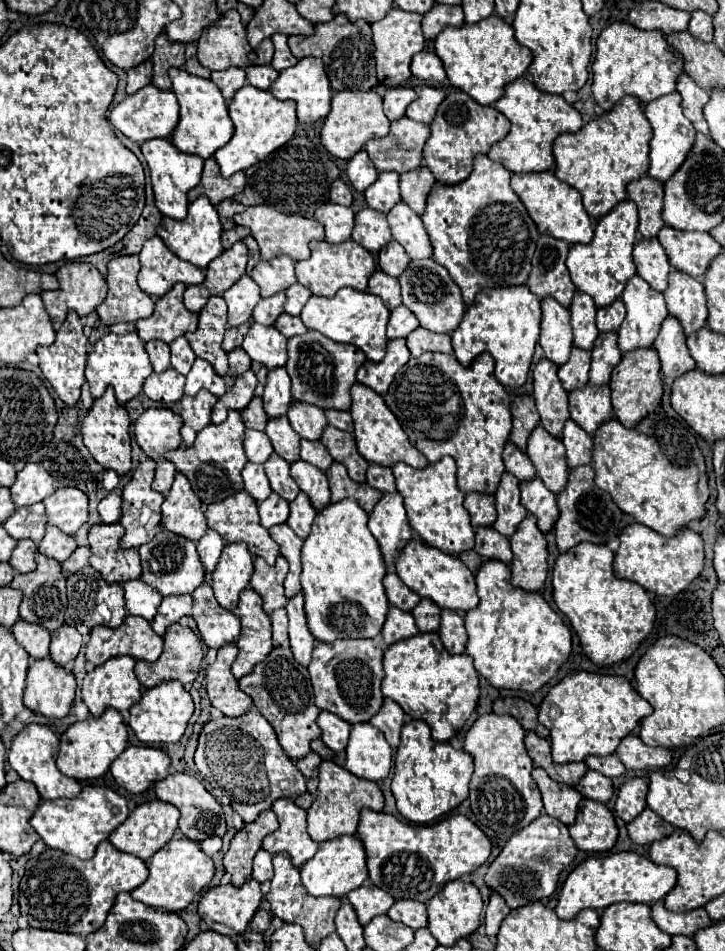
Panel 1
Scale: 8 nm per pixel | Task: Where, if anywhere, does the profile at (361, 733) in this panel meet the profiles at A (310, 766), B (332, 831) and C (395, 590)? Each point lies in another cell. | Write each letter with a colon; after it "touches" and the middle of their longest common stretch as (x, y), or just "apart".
A: apart
B: touches (358, 776)
C: apart

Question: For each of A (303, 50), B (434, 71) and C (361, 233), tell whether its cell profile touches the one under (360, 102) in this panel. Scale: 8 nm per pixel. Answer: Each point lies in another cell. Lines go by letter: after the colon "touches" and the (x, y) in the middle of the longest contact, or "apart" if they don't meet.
A: touches (353, 91)
B: apart
C: apart

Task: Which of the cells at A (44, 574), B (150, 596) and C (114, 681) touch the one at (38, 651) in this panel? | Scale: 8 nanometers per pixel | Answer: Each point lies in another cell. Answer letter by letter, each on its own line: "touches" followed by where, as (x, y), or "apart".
A: touches (36, 624)
B: apart
C: apart

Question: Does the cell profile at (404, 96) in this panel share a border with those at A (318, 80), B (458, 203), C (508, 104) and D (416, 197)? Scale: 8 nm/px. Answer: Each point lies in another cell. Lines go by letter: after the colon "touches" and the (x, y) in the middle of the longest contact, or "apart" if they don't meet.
A: apart
B: apart
C: apart
D: apart

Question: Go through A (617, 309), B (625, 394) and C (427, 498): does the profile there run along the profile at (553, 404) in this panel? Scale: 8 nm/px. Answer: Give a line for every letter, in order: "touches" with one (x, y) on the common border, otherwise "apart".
A: apart
B: apart
C: apart

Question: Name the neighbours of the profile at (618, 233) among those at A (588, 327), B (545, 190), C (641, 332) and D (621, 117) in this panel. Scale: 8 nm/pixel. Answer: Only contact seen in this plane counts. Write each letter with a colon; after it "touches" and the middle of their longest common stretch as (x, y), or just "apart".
A: touches (589, 296)
B: touches (591, 239)
C: touches (626, 284)
D: touches (611, 209)

